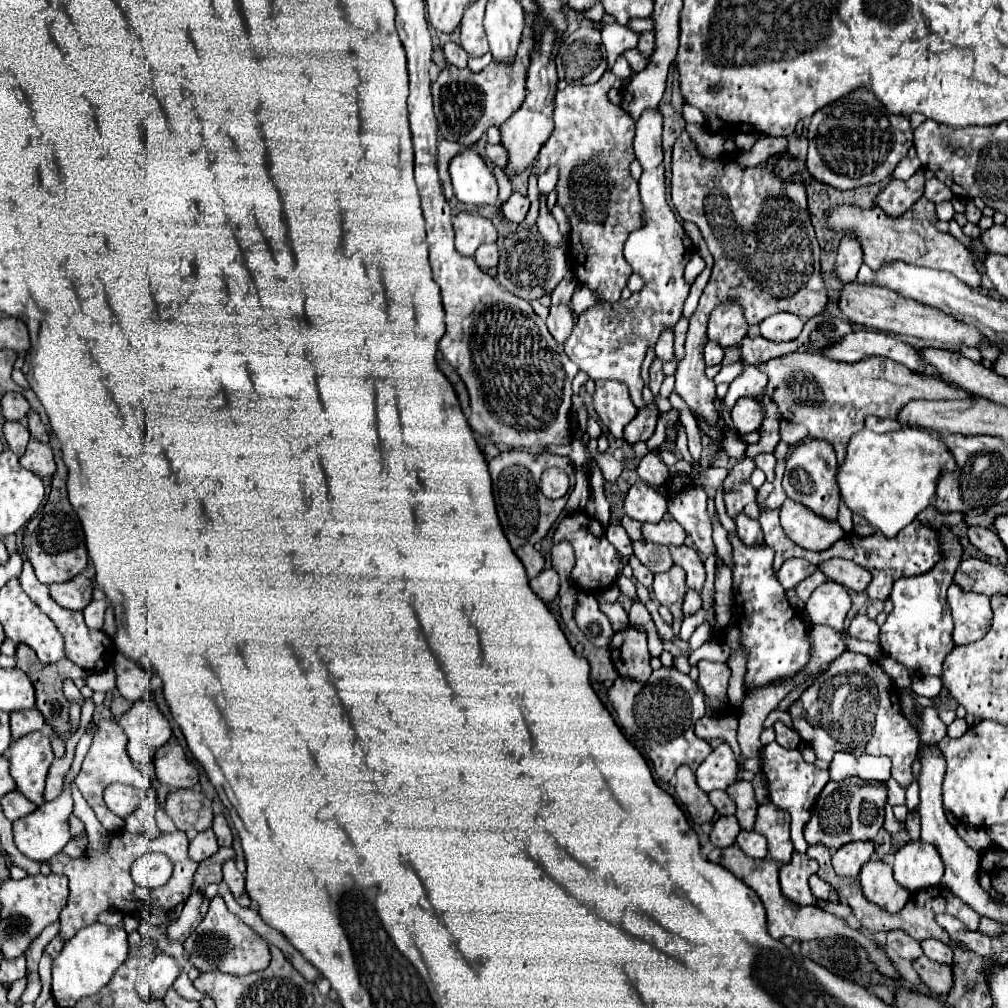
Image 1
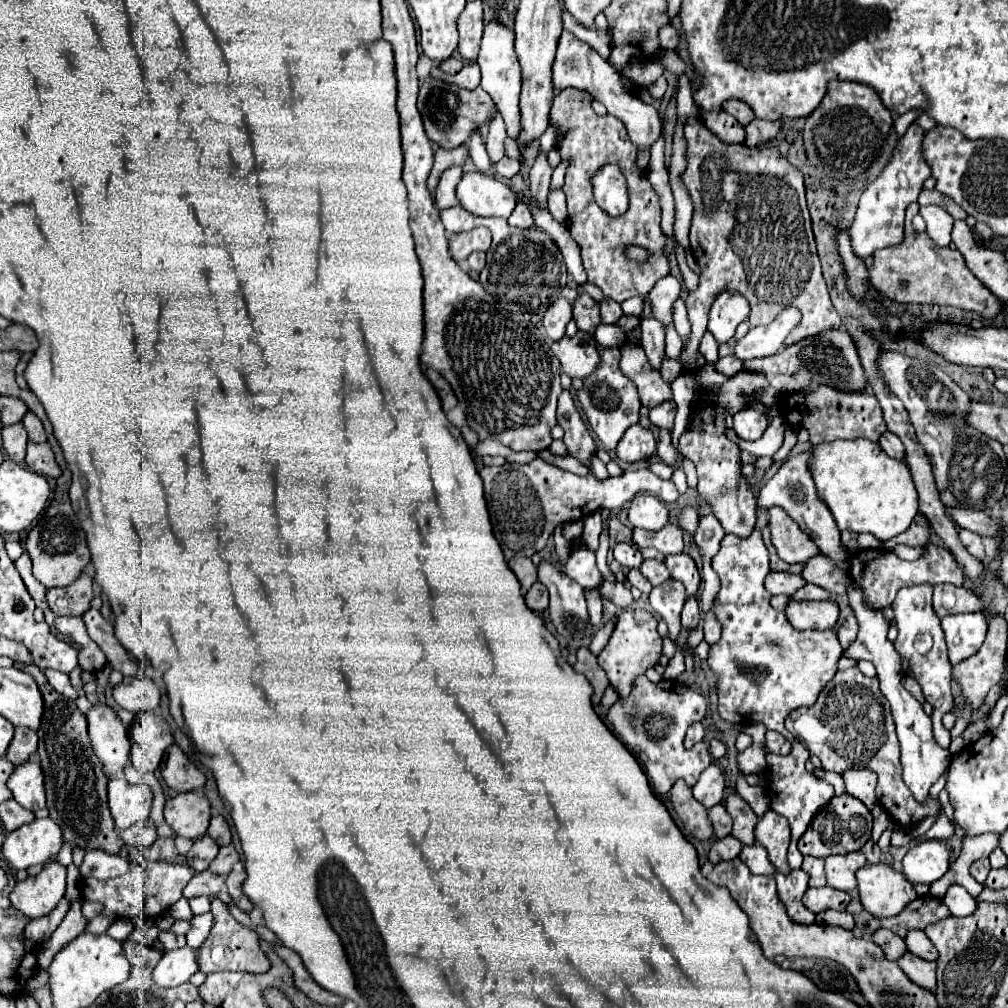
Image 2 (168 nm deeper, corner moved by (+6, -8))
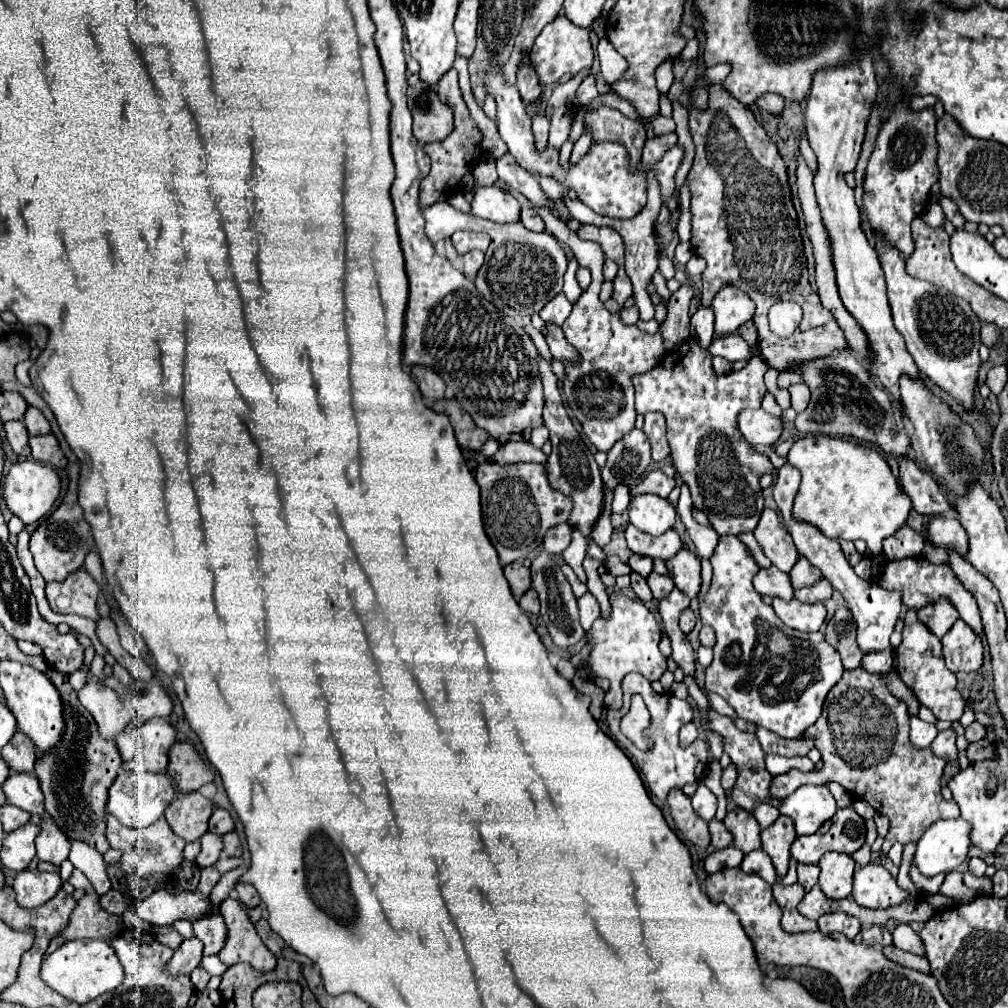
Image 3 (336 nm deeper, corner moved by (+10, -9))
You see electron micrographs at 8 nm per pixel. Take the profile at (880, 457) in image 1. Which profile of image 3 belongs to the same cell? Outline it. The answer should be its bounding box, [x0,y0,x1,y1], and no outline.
[788,435,912,555]

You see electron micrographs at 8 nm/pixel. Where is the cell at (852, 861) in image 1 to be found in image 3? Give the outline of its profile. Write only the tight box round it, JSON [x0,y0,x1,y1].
[820,853,854,899]

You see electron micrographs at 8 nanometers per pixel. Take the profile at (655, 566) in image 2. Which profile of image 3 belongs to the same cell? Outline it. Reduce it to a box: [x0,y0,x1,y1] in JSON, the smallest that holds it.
[648,573,674,601]

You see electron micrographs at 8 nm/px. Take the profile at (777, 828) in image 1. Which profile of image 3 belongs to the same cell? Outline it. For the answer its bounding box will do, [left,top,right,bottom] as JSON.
[760,815,796,877]

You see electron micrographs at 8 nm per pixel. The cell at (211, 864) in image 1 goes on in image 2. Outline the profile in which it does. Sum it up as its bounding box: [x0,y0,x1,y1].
[210,844,238,876]

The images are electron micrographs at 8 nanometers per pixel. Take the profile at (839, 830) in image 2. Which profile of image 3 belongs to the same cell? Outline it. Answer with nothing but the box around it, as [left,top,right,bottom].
[792,809,866,863]

